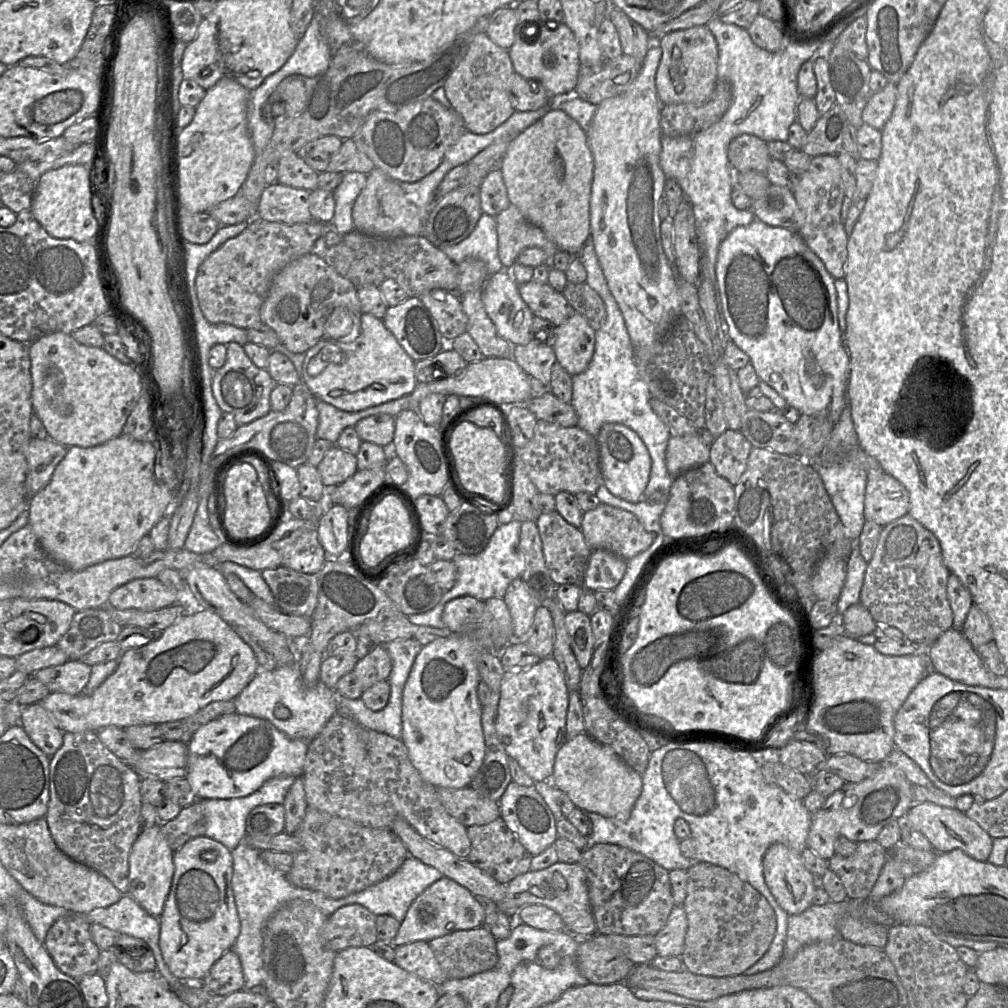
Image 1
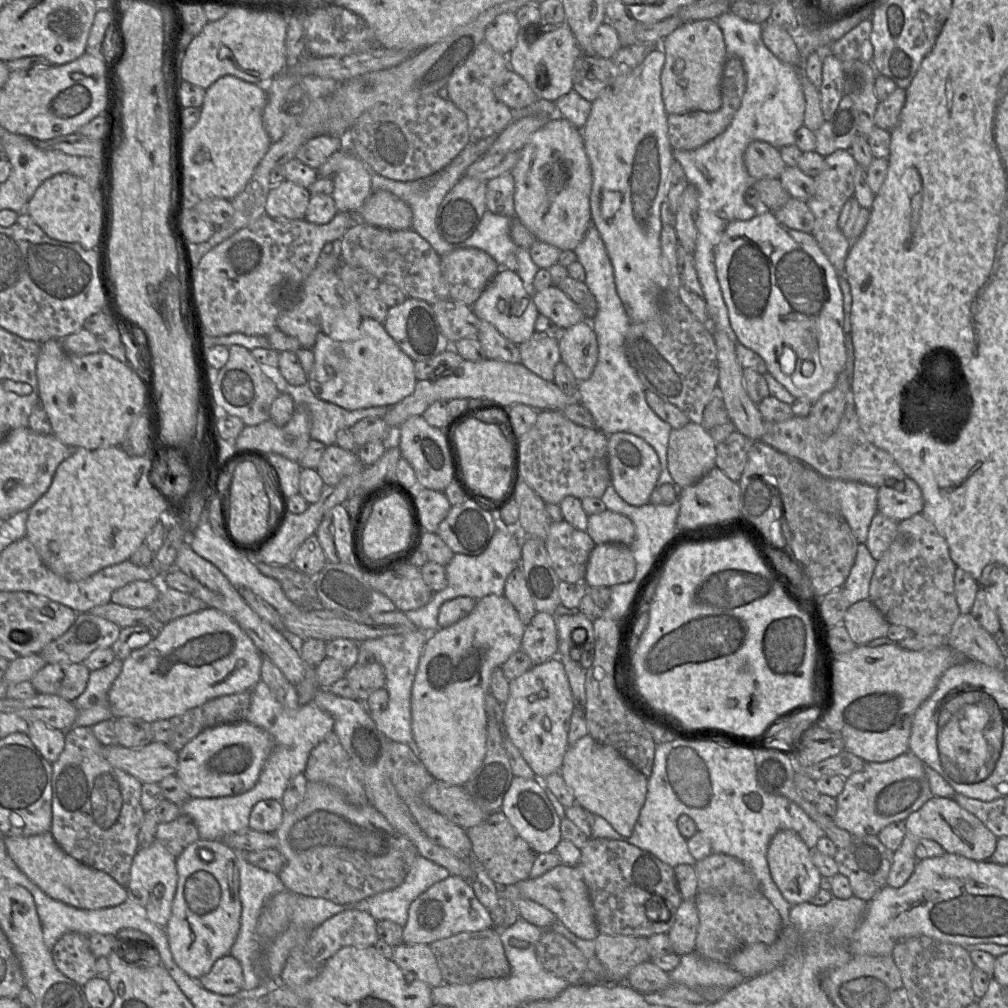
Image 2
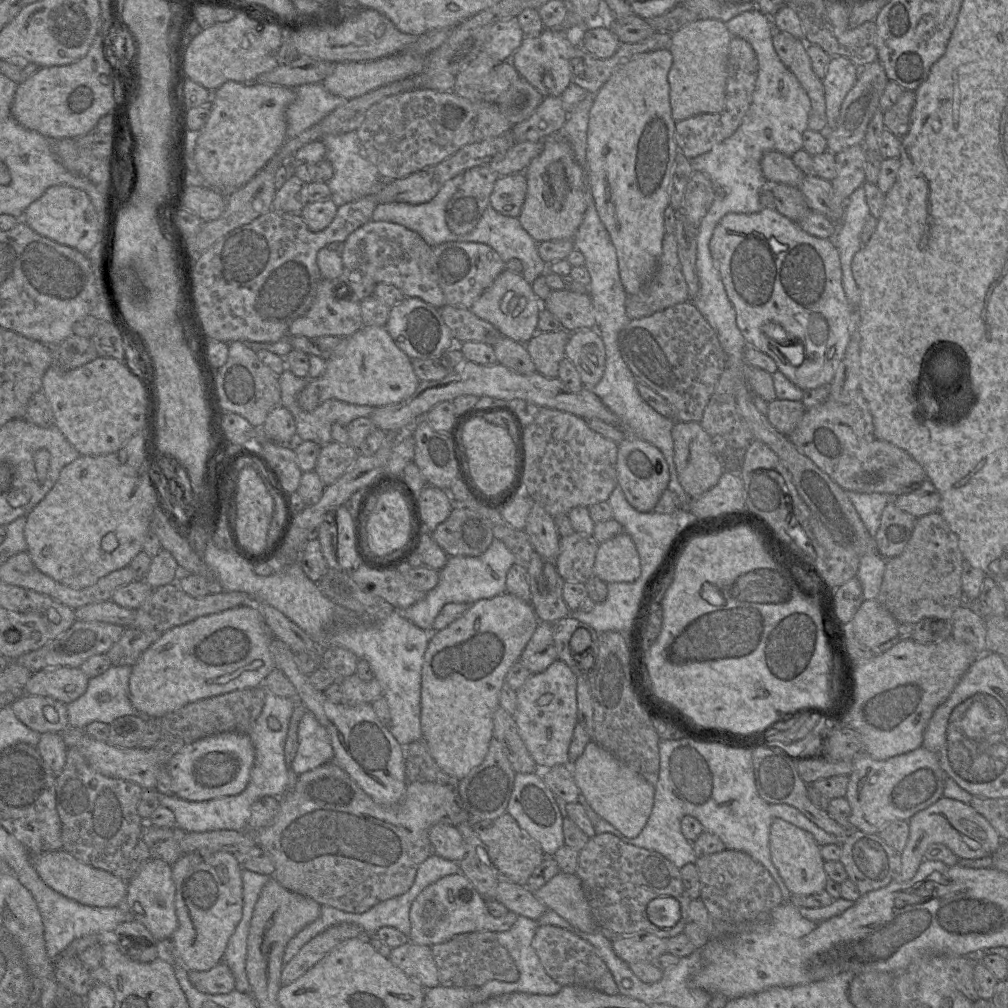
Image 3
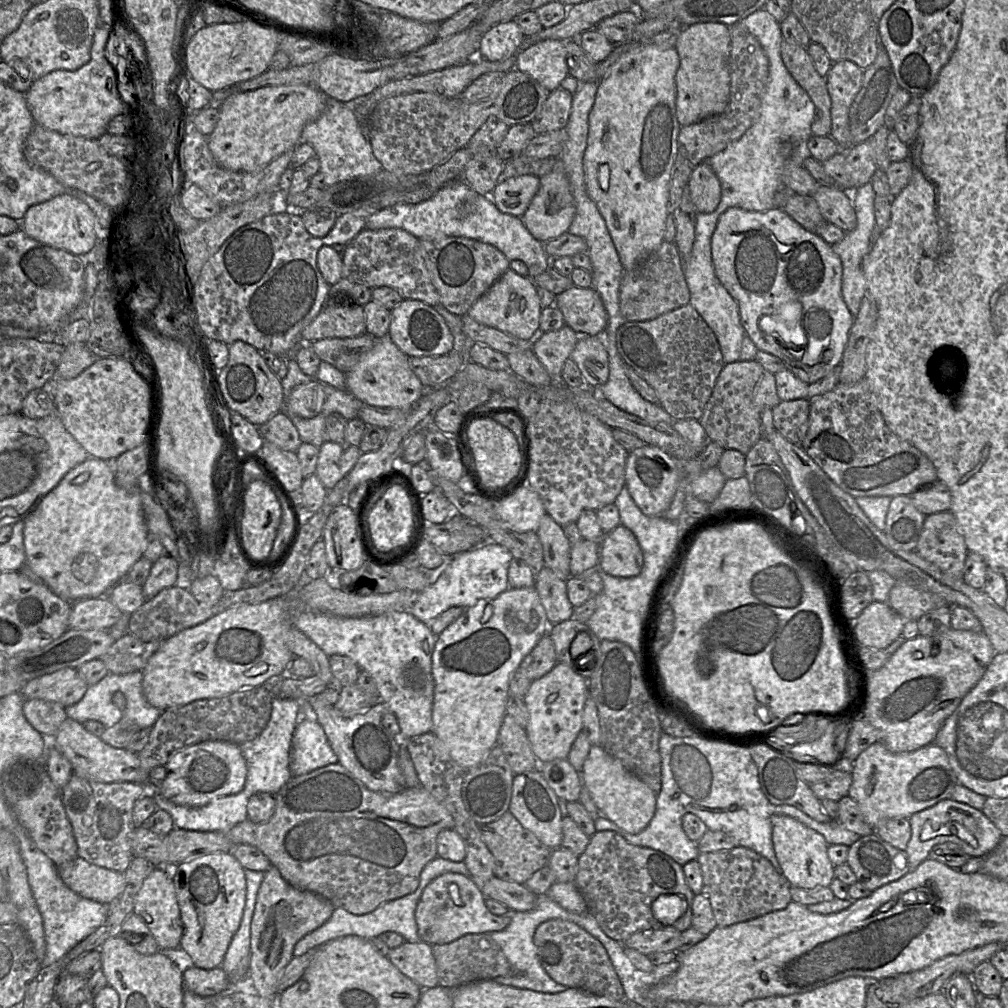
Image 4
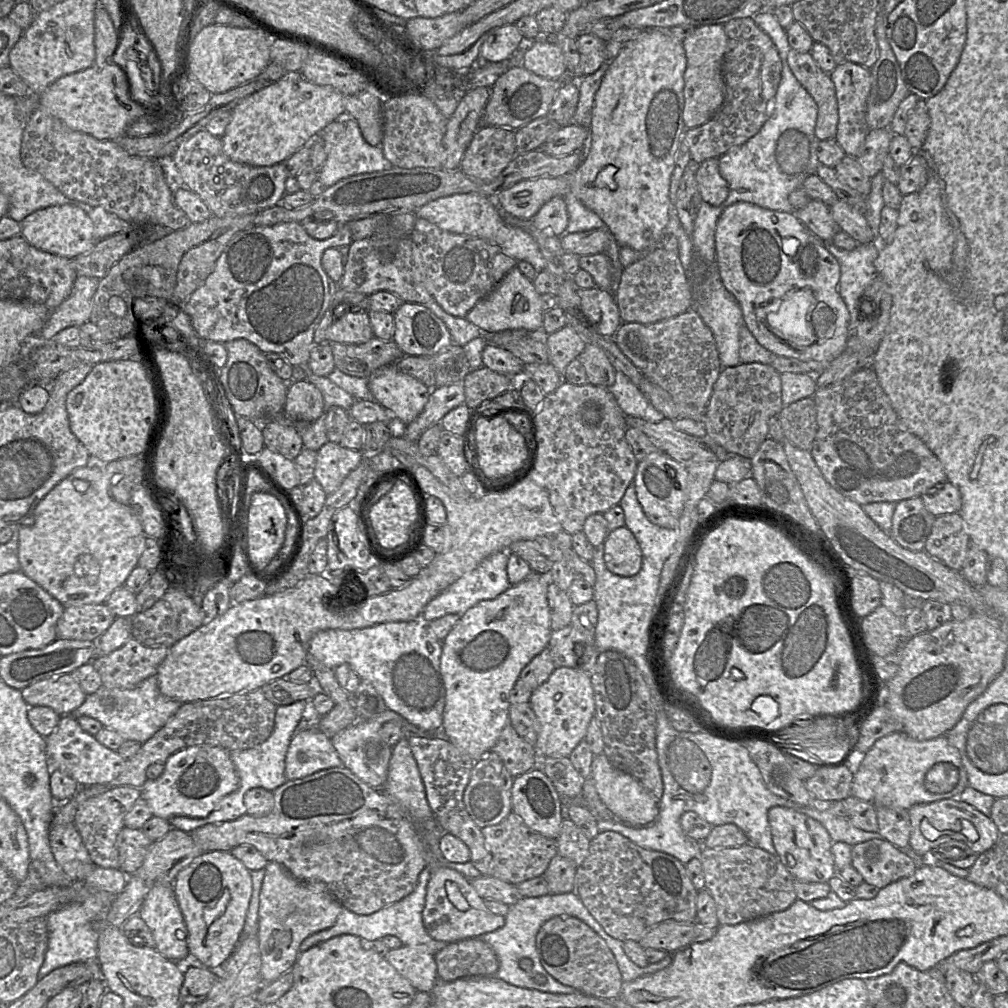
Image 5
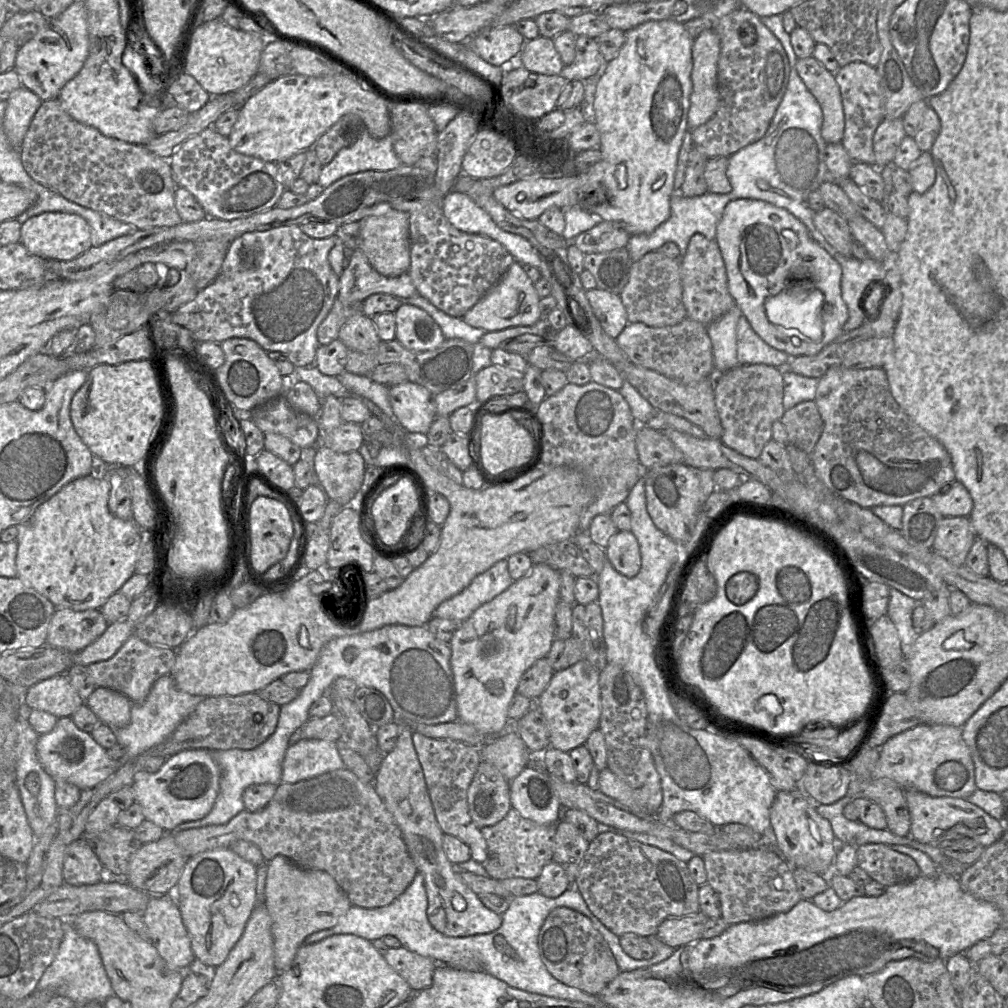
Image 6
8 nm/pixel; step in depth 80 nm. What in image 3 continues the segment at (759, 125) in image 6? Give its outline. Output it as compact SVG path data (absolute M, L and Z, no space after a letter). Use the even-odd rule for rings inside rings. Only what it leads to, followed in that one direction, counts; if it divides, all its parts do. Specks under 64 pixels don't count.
M732 37L727 61L725 105L721 112L699 114L675 123L674 140L678 151L688 160L700 156L729 138L740 126L751 102L758 75L758 60L752 46L744 39Z

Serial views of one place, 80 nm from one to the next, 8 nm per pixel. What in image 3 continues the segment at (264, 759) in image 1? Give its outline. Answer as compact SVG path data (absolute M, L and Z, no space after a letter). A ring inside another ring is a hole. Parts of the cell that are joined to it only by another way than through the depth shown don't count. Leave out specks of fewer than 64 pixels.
M226 732L197 740L167 764L173 795L194 802L238 795L249 783L254 759L254 746L248 734Z

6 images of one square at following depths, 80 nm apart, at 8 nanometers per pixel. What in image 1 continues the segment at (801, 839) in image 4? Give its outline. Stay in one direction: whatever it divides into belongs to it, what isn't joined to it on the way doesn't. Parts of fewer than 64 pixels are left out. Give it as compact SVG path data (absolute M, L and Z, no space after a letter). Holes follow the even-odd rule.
M782 843L772 844L763 857L763 875L777 903L789 915L801 914L813 905L814 875L805 868L801 853Z

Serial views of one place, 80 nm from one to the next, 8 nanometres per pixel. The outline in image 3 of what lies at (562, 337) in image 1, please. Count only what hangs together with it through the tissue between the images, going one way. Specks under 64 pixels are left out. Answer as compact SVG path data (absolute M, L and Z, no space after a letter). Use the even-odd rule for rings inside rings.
M580 329L570 333L565 357L578 371L585 388L599 383L605 371L605 347L596 329Z

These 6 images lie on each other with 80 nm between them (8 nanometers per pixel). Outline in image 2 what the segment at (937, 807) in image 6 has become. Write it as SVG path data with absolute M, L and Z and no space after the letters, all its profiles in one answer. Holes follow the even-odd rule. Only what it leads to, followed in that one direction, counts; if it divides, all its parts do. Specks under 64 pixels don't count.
M932 797L918 810L905 819L906 834L901 846L893 853L893 861L889 871L887 886L899 888L910 878L917 864L915 849L920 839L931 839L938 843L946 853L958 854L974 861L989 860L996 849L996 837L975 815L962 808L954 798Z

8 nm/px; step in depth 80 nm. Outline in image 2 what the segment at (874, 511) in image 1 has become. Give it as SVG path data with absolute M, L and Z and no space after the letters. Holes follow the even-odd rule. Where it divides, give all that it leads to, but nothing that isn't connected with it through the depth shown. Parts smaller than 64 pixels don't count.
M910 478L877 489L878 512L896 521L921 514L924 499L921 489Z

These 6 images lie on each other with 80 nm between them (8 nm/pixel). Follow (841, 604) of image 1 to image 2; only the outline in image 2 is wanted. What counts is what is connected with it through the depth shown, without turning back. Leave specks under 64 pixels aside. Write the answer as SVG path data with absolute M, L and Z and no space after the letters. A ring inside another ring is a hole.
M858 544L854 565L842 590L847 606L869 599L869 586L877 560L874 559L866 544Z

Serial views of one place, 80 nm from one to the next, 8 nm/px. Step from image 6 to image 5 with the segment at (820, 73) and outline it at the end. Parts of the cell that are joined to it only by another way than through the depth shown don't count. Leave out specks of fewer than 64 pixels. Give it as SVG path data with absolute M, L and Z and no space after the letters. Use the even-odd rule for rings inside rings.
M791 49L787 55L787 63L796 79L817 104L816 137L820 141L834 139L839 116L835 85L830 74L819 68L809 52L800 53Z

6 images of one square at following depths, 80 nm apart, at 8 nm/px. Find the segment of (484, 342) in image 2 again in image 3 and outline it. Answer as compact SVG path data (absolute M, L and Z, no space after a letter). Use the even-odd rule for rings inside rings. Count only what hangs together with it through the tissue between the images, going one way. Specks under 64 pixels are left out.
M503 337L492 347L499 364L523 375L537 372L535 364L524 344Z

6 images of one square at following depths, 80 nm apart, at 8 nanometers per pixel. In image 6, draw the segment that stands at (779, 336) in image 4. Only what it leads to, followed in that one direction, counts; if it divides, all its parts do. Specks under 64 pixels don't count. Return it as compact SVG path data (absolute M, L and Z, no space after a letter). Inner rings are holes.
M809 288L804 292L804 296L792 298L781 298L781 295L771 297L765 302L767 318L770 323L782 326L785 329L798 330L802 335L812 340L821 339L823 333L822 307L824 296L816 288Z

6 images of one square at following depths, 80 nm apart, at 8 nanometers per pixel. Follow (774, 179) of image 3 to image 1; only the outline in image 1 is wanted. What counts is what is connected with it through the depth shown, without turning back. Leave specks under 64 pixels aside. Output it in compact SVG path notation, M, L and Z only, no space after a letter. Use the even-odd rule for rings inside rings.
M750 134L732 139L728 145L727 157L735 172L755 171L763 174L772 159L767 143Z

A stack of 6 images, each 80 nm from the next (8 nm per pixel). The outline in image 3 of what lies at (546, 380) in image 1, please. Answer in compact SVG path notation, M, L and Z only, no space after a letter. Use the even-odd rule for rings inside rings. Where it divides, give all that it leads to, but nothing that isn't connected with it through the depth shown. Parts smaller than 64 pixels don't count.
M564 329L554 332L537 331L525 344L538 373L550 379L558 378L559 363L565 357L569 337L570 333Z

